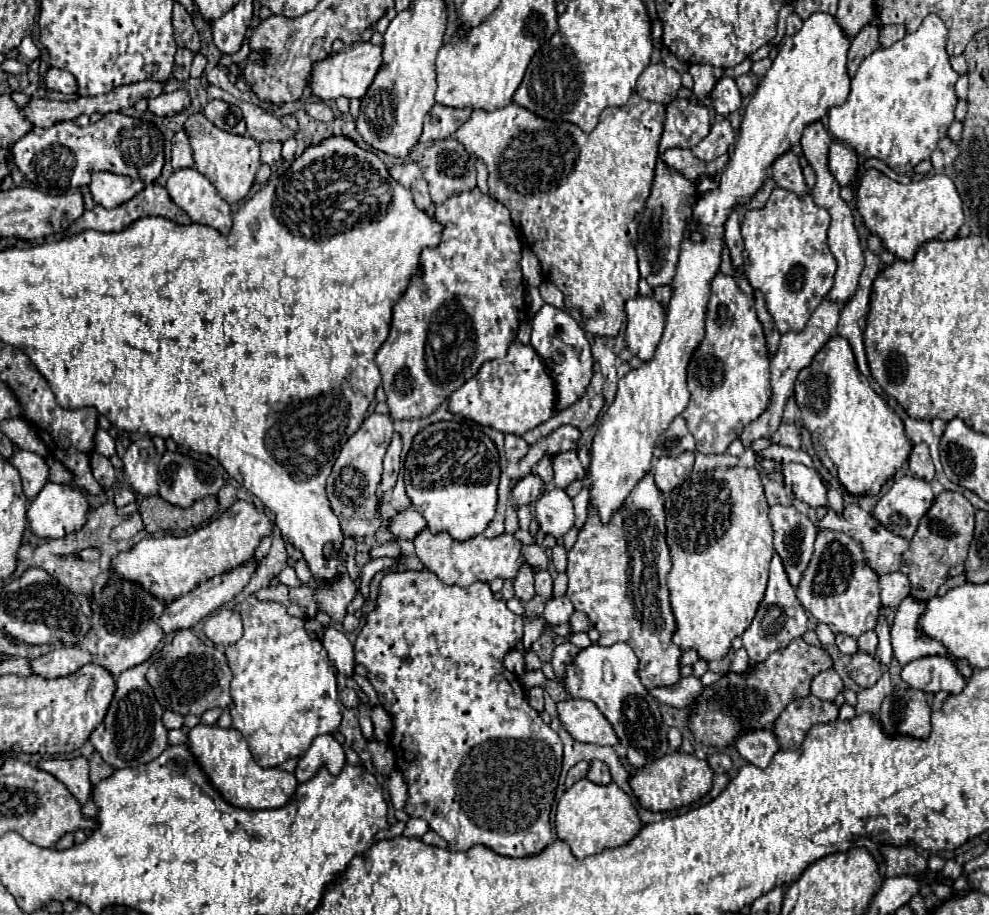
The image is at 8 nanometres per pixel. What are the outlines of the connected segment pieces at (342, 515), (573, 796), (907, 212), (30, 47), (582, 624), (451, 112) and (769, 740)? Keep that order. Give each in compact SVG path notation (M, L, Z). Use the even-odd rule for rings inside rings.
M369 415L357 433L349 437L349 441L343 445L333 471L327 479L327 495L331 501L333 513L341 521L341 529L351 537L367 537L373 535L379 525L379 505L375 499L375 489L381 481L383 471L383 457L393 437L393 421L389 415Z
M581 779L571 789L565 791L557 805L555 815L557 837L571 845L571 851L577 859L601 853L605 849L623 847L639 833L641 827L643 823L631 797L615 783L595 785L593 781Z
M867 169L857 189L857 211L871 235L877 235L887 251L897 259L911 261L915 249L931 239L953 239L963 225L961 197L947 175L927 175L907 185L891 181L877 169Z
M25 37L17 49L19 49L19 53L21 53L27 61L33 61L33 59L39 57L39 49L37 49L35 43L31 41L31 37Z
M575 611L573 615L571 615L571 619L569 619L569 627L571 627L571 631L573 633L585 633L585 631L589 631L589 619L587 619L587 615L585 613L579 613L579 611Z
M435 103L431 107L431 113L427 113L427 121L423 125L423 133L419 137L421 143L437 141L453 137L453 133L469 119L471 109L453 109Z
M773 731L745 733L745 735L737 737L735 747L745 761L749 761L761 769L765 769L769 765L769 761L773 759L773 755L779 751L779 743L777 743L777 737Z

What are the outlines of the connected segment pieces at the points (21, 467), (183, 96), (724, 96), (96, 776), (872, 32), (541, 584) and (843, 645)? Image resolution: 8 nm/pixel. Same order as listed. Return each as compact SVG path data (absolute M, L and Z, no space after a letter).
M15 451L9 463L19 471L23 481L23 491L29 499L33 499L43 485L49 481L49 467L43 457L29 451Z
M173 91L173 93L163 93L155 99L149 99L149 105L147 105L147 111L153 113L153 115L175 115L179 111L183 111L185 107L189 105L189 95L187 91Z
M721 77L709 97L711 97L711 107L723 117L741 107L741 93L735 85L735 79L731 77Z
M95 751L95 753L91 755L91 759L89 759L89 767L91 767L91 783L93 783L93 785L97 785L101 779L105 779L105 777L109 777L109 775L113 773L113 767L109 767L109 765L99 757L97 751Z
M865 25L859 35L853 39L851 49L849 49L849 61L847 61L847 69L849 75L853 77L853 73L857 71L857 67L861 65L861 61L865 57L869 57L875 49L879 49L879 27L877 25Z
M541 569L535 571L535 591L543 599L553 597L553 579L551 579L551 575L547 571L541 571Z
M837 635L835 645L839 647L841 653L849 653L849 655L853 655L853 653L857 651L857 641L851 639L851 637L847 637L847 635Z

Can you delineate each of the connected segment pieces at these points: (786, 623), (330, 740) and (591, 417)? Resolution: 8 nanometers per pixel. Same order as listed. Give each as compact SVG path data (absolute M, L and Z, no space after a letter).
M775 553L771 559L771 571L769 571L769 583L763 601L759 603L759 609L751 621L751 625L741 635L743 647L749 653L751 661L765 661L773 651L787 647L793 639L801 637L807 631L807 615L799 599L795 597L795 589L791 587L787 573L783 569L783 563L779 561L779 555Z
M319 735L313 745L305 751L305 755L301 757L297 769L295 769L295 777L299 783L309 781L311 777L315 777L315 773L321 767L327 767L331 775L339 775L343 765L345 765L345 749L339 741L335 741L333 735Z
M597 371L597 373L593 375L589 387L587 387L587 393L585 393L575 405L571 405L569 409L553 415L549 421L541 423L539 427L527 431L527 433L523 435L523 439L525 439L529 445L533 445L537 439L545 437L547 433L553 433L553 431L559 429L561 425L573 425L573 427L577 427L577 429L581 429L581 431L585 431L587 427L591 427L591 425L595 423L599 411L601 411L603 405L605 405L605 399L603 399L603 393L601 393L601 385L603 385L603 377L601 377L601 373Z

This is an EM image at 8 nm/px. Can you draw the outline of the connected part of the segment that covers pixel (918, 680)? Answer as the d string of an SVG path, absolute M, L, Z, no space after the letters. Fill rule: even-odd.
M921 657L903 667L901 679L923 693L947 691L951 695L961 693L965 677L959 675L955 663L949 657Z

